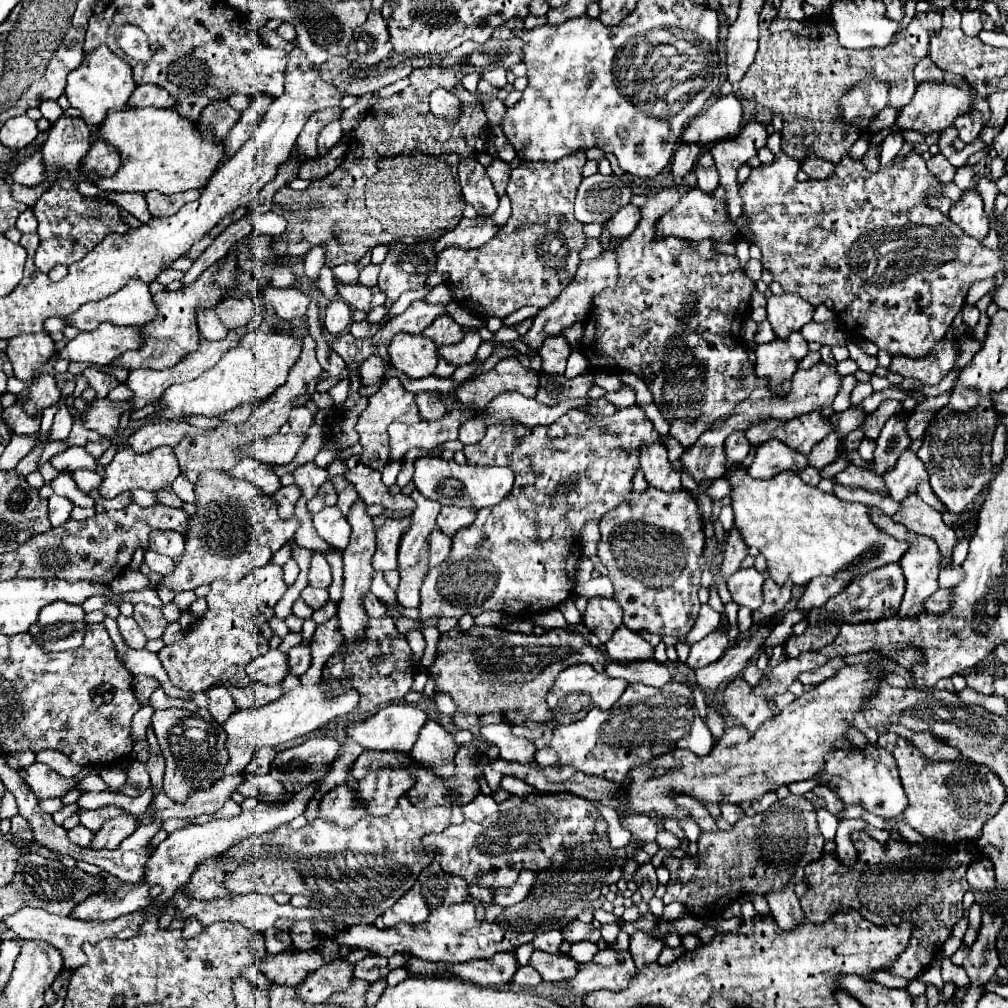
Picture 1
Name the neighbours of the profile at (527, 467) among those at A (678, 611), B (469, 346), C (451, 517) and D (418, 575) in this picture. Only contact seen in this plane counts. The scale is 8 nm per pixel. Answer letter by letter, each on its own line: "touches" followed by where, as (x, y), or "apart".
A: touches (615, 506)
B: apart
C: touches (468, 525)
D: touches (421, 586)

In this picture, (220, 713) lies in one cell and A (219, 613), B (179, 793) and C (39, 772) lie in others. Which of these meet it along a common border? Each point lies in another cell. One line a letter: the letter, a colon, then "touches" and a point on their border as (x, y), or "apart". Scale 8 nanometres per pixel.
A: touches (214, 685)
B: touches (212, 717)
C: apart

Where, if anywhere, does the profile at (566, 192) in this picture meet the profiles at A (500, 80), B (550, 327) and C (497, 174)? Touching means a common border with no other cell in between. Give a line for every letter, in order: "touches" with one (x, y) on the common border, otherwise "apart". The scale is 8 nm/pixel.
A: apart
B: touches (563, 288)
C: touches (507, 182)

